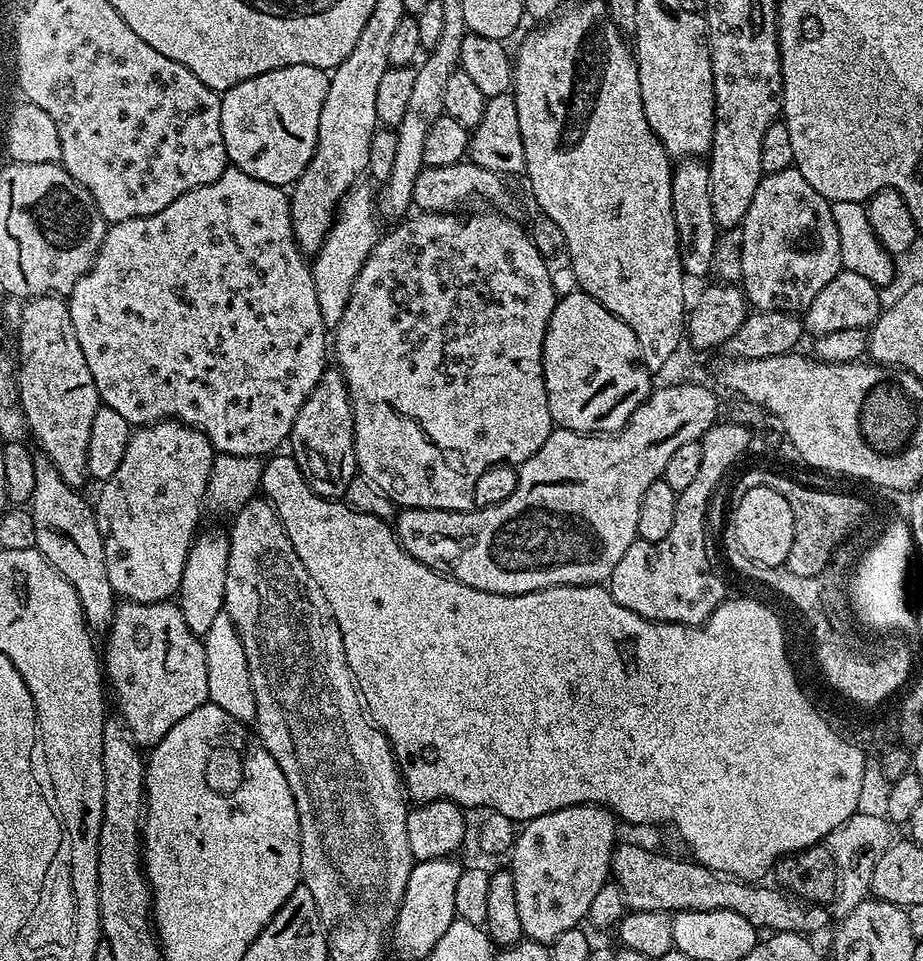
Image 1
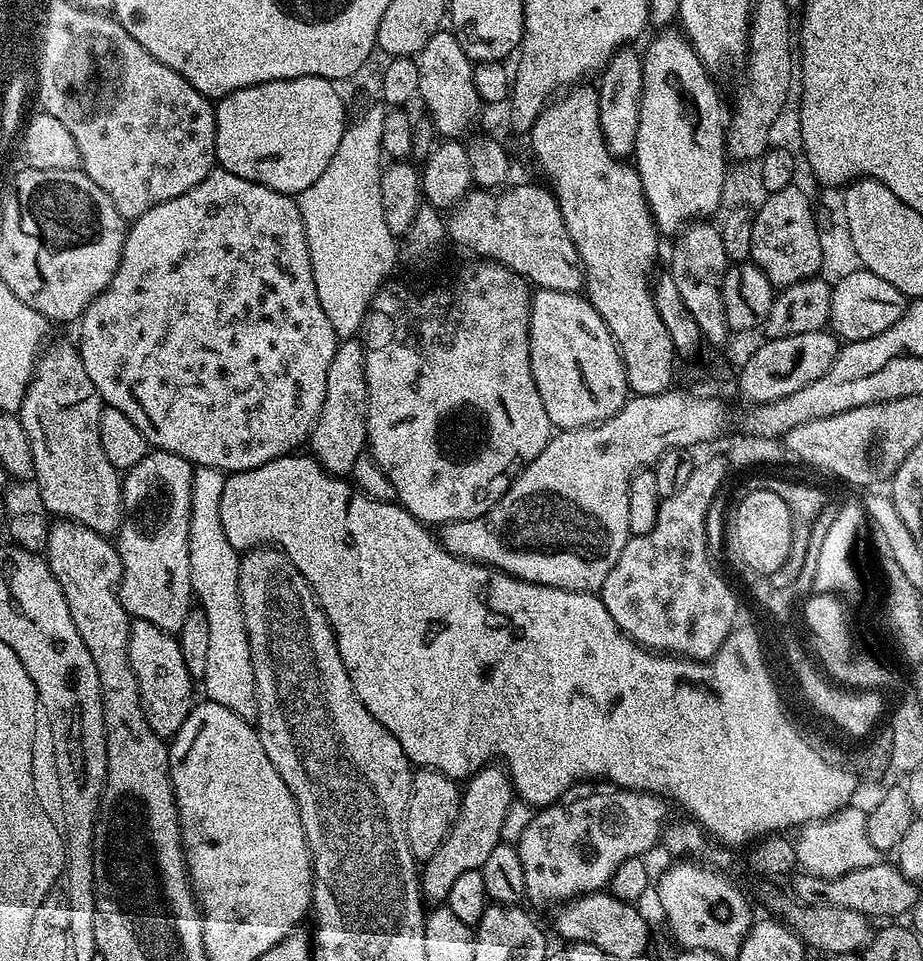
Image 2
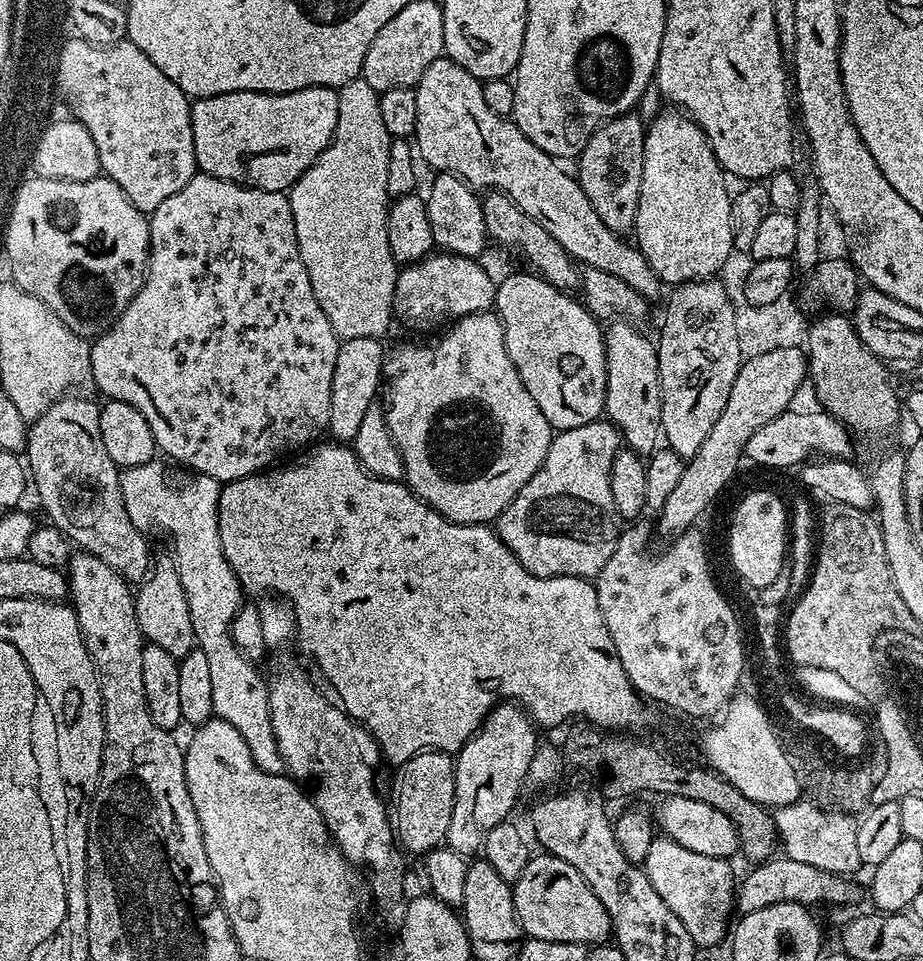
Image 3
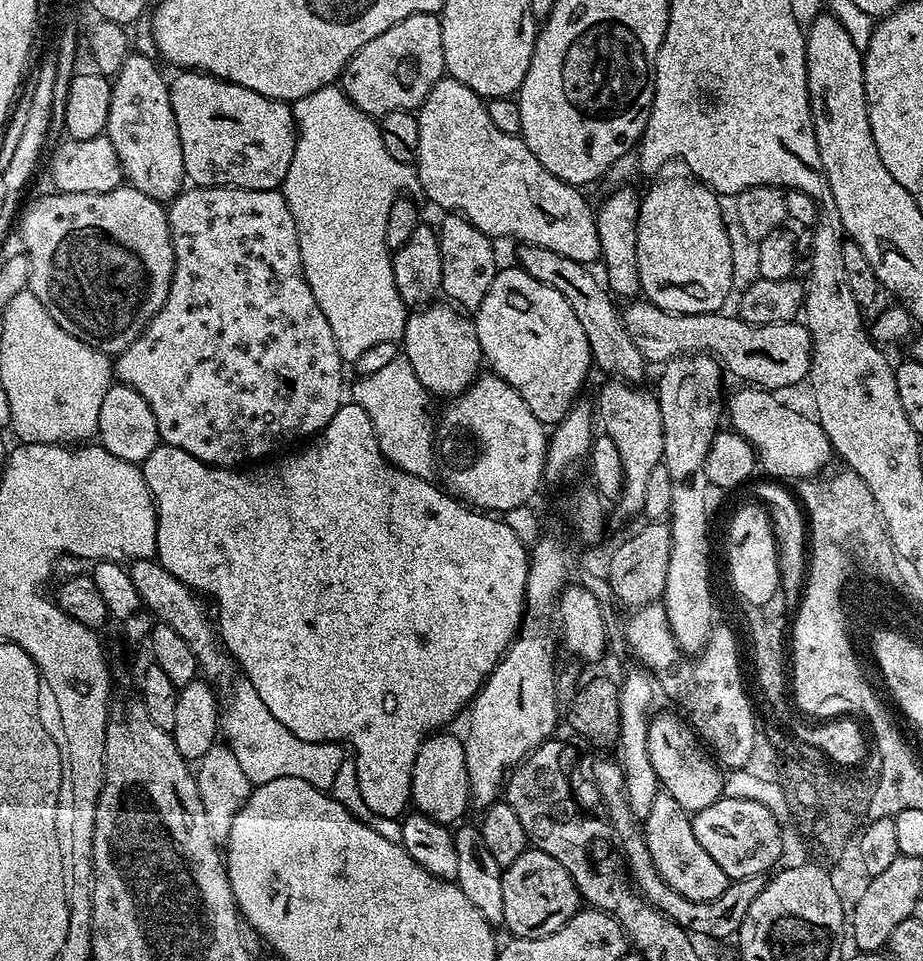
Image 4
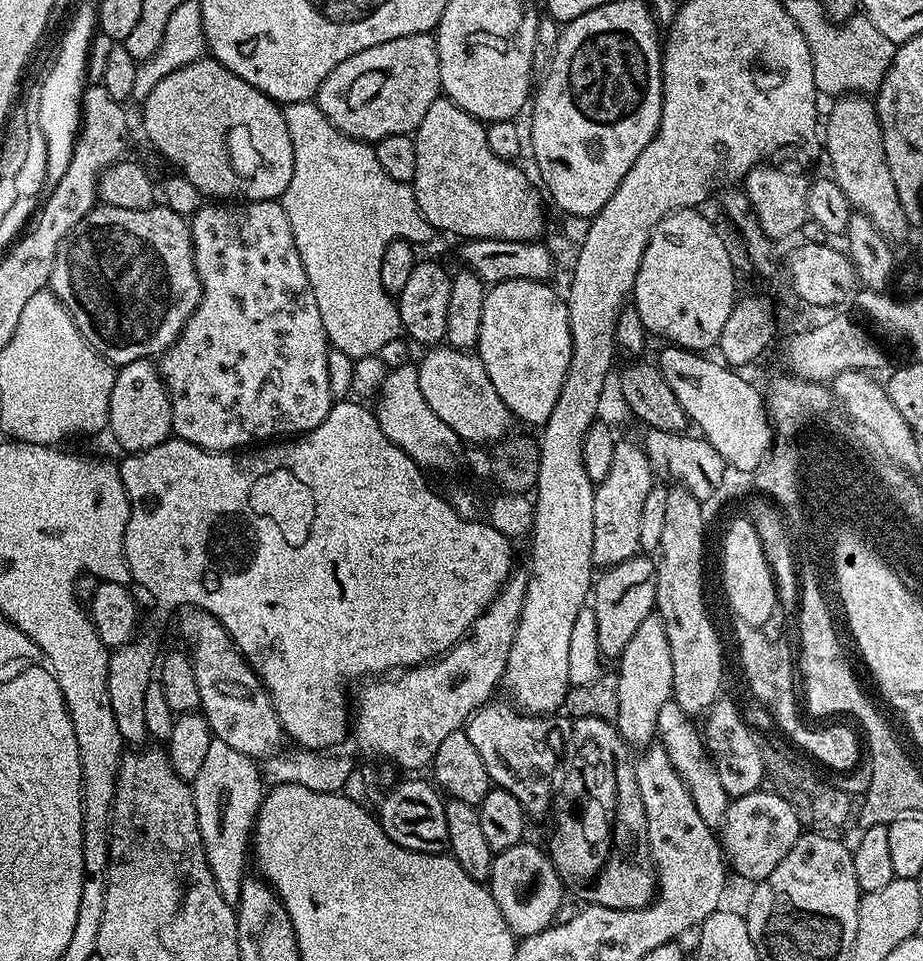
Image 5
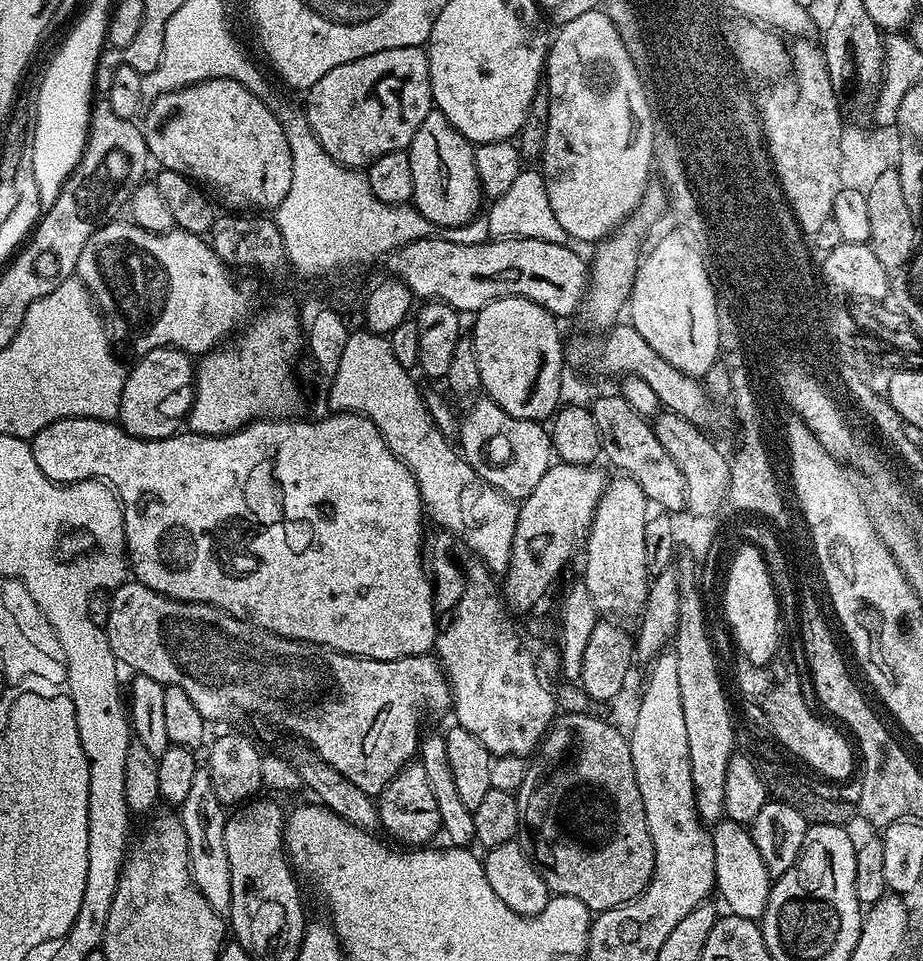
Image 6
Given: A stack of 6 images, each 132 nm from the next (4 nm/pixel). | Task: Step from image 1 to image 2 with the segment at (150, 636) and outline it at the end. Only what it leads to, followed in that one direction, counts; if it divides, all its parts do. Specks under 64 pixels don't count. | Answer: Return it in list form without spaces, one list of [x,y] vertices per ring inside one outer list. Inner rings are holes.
[[[132,620],[128,653],[130,666],[134,666],[134,678],[138,678],[142,714],[146,714],[146,722],[150,722],[150,730],[165,738],[175,736],[194,707],[194,699],[192,700],[194,681],[186,670],[186,662],[182,662],[179,639],[171,632],[158,630],[154,622]]]

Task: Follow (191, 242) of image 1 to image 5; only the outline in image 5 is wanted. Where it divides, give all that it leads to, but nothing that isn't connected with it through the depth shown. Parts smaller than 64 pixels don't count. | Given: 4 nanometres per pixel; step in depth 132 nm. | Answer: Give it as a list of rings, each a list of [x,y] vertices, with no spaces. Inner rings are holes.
[[[279,199],[253,200],[251,202],[204,202],[201,203],[198,211],[190,217],[190,227],[192,229],[192,245],[194,246],[194,266],[198,270],[198,278],[200,279],[200,301],[194,310],[194,314],[190,314],[190,318],[186,322],[184,329],[181,330],[178,339],[162,353],[158,360],[160,377],[163,378],[164,384],[168,388],[168,396],[172,399],[173,433],[179,439],[190,442],[199,448],[205,448],[207,452],[235,453],[237,450],[244,450],[249,446],[256,446],[261,442],[271,441],[273,438],[295,438],[305,432],[314,430],[326,418],[326,414],[330,414],[334,403],[334,397],[332,397],[332,372],[328,369],[330,345],[328,343],[328,335],[326,334],[326,326],[322,326],[322,314],[318,314],[318,302],[314,302],[314,290],[310,290],[310,278],[306,278],[306,270],[302,266],[302,258],[298,258],[298,250],[294,246],[294,234],[290,230],[290,218],[286,218],[286,210],[283,203]]]

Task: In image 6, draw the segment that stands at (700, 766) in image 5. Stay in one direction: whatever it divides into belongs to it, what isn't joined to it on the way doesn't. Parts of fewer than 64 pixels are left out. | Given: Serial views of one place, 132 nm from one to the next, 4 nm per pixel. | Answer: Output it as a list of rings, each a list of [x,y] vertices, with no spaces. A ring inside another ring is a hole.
[[[724,818],[711,829],[714,846],[714,870],[716,871],[715,891],[720,892],[729,913],[747,920],[759,921],[768,905],[768,895],[774,883],[768,874],[768,867],[754,846],[751,831],[745,825]]]

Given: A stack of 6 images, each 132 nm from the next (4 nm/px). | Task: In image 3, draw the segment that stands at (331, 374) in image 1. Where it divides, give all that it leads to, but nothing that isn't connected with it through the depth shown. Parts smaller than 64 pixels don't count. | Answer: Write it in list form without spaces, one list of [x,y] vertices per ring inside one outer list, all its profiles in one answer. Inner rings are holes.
[[[377,337],[370,338],[350,338],[341,343],[338,350],[338,358],[334,361],[334,382],[330,386],[330,418],[328,419],[327,431],[332,432],[331,439],[336,442],[350,442],[354,434],[358,434],[362,417],[366,415],[366,410],[370,410],[376,403],[376,391],[381,391],[384,379],[384,362],[386,359],[386,348],[380,345],[381,341]]]

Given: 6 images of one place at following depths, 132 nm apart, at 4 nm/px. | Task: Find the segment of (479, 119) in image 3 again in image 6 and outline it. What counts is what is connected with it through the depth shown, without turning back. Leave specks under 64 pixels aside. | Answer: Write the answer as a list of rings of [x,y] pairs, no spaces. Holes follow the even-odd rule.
[[[433,111],[418,126],[418,134],[409,142],[407,149],[410,158],[410,171],[414,173],[414,194],[411,203],[437,229],[460,228],[480,208],[482,193],[476,169],[476,150],[468,140],[449,122],[441,112]]]

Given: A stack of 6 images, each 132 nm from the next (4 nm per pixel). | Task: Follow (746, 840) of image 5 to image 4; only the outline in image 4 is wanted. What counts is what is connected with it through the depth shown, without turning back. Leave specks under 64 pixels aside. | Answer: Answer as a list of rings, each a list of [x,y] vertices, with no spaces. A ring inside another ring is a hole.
[[[724,795],[692,816],[694,838],[698,838],[702,850],[706,850],[706,854],[710,854],[710,858],[722,866],[729,881],[764,876],[781,863],[780,851],[784,848],[784,836],[780,828],[781,821],[766,806],[756,801]]]

